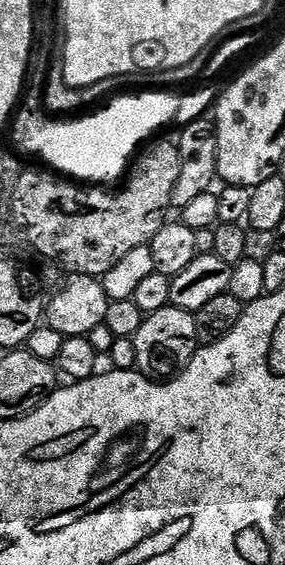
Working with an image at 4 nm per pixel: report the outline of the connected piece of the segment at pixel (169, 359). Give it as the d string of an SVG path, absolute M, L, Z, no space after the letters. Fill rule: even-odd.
M167 305L159 312L146 317L134 339L115 338L105 324L93 328L87 337L97 355L105 356L111 351L111 360L114 364L112 367L116 371L129 372L136 367L150 379L168 380L177 377L197 354L199 349L197 332L199 333L199 325L192 313ZM136 360L137 366L134 366Z

